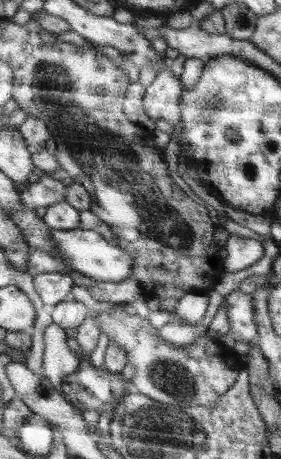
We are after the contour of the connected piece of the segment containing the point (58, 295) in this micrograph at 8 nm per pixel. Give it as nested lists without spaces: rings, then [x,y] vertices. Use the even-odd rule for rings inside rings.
[[[45,272],[33,276],[34,288],[46,309],[51,309],[56,304],[66,300],[73,284],[75,282],[70,273]]]

